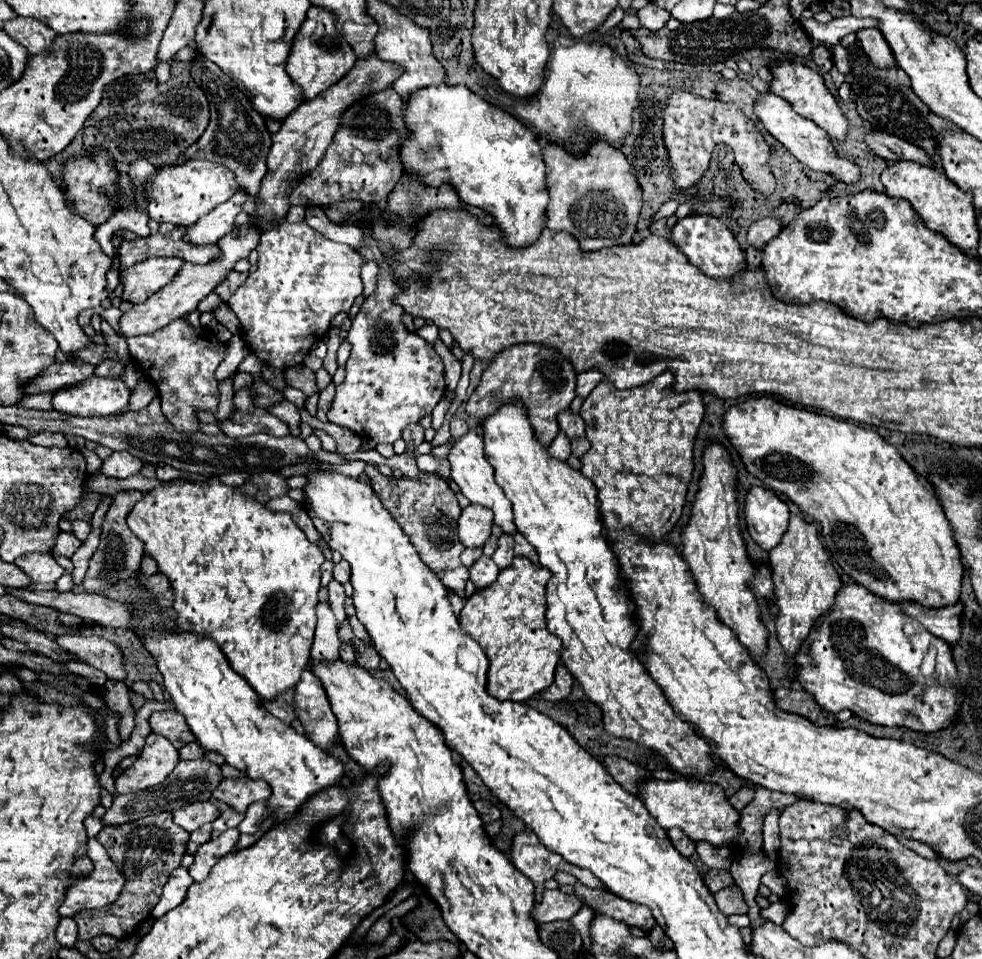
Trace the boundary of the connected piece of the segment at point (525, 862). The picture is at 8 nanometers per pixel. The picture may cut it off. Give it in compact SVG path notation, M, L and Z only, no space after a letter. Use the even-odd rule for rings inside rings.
M524 831L520 835L516 835L514 843L512 843L512 863L514 867L524 873L534 885L536 885L536 901L542 899L542 891L544 891L544 883L548 879L552 879L558 871L570 873L576 877L578 883L592 887L592 889L606 889L606 885L596 879L588 869L580 869L570 865L568 861L564 861L560 855L550 853L544 843L532 833L532 831Z

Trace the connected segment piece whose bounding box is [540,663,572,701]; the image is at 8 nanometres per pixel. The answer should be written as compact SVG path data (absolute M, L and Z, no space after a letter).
M558 663L556 675L554 675L554 683L548 689L544 689L540 693L540 697L548 699L548 701L560 701L560 699L568 697L570 689L572 689L572 675L570 675L570 671L566 669L564 663Z

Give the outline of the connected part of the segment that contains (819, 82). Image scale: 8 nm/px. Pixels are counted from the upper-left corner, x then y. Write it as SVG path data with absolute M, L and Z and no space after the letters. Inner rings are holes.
M770 61L770 71L772 71L772 81L770 81L770 91L782 99L786 99L788 103L792 103L792 109L800 115L800 117L806 117L806 119L812 119L818 127L822 127L824 131L828 131L830 137L842 141L846 137L846 131L848 131L848 121L846 117L842 115L840 107L838 107L838 101L836 97L826 89L824 85L824 77L802 65L802 63L796 63L796 61Z

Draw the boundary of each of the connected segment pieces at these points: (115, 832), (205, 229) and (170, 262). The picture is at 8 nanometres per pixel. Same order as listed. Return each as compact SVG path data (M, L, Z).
M160 813L152 817L144 817L126 825L116 825L116 827L104 827L98 833L98 841L104 845L112 861L118 865L118 869L126 877L126 885L118 897L108 907L102 909L90 909L90 911L80 911L74 915L74 921L78 923L78 933L82 941L92 941L96 935L110 935L120 939L122 933L130 933L140 925L154 905L160 901L162 887L166 885L170 871L180 867L180 859L186 853L186 843L188 843L190 833L184 831L182 827L174 825L172 813Z
M240 189L226 203L212 209L212 213L208 213L206 217L200 217L200 221L196 221L196 225L188 227L184 241L192 243L192 245L210 245L210 243L220 241L226 233L230 233L234 229L234 217L240 213L244 197L246 197L246 191Z
M150 257L128 267L120 273L120 283L124 287L122 301L130 301L132 305L144 303L150 295L172 281L172 277L180 271L180 265L182 261L176 257Z

